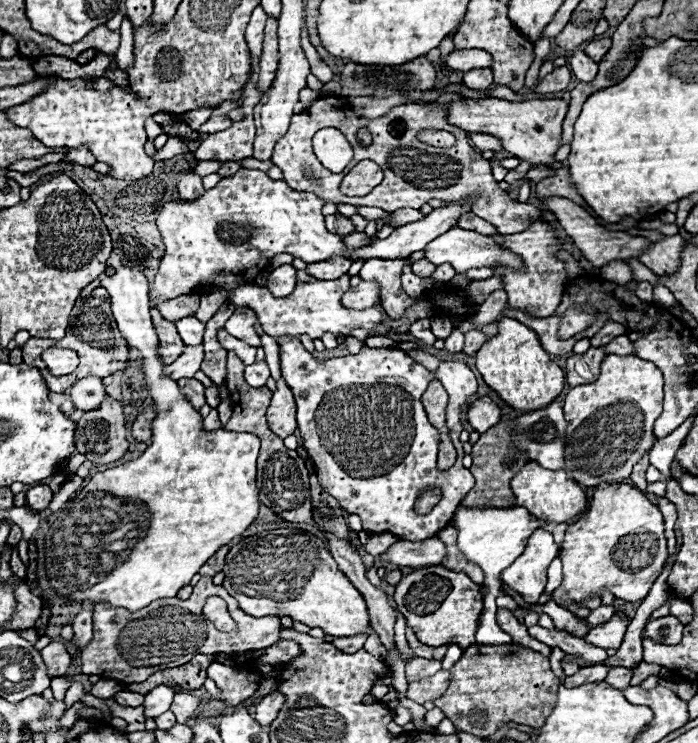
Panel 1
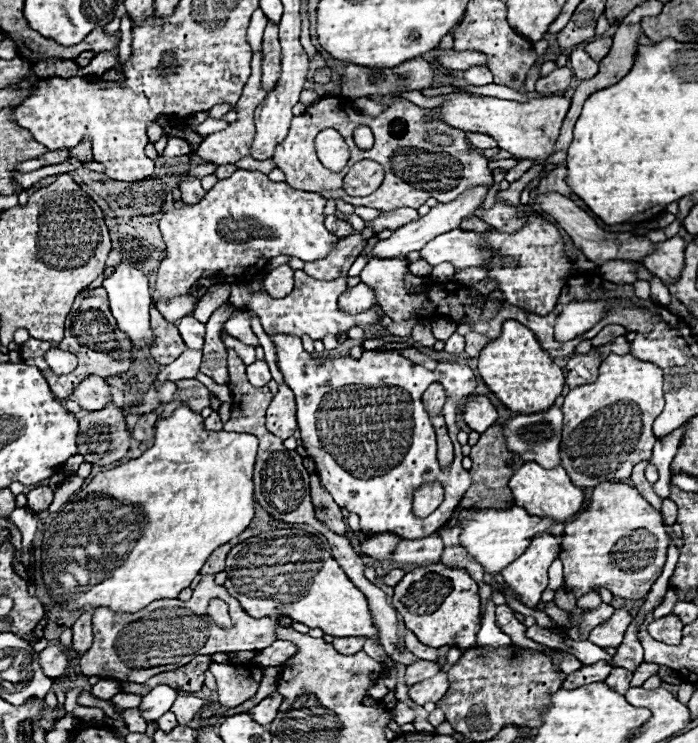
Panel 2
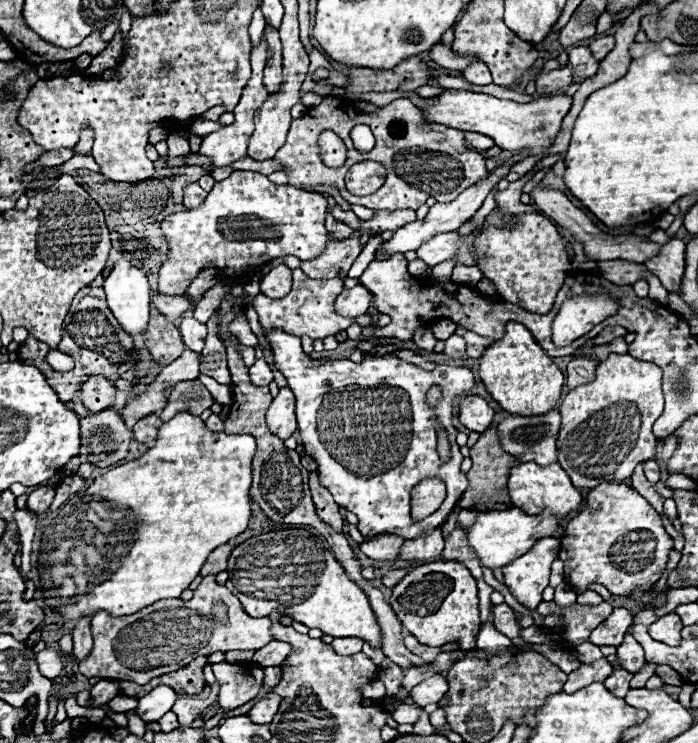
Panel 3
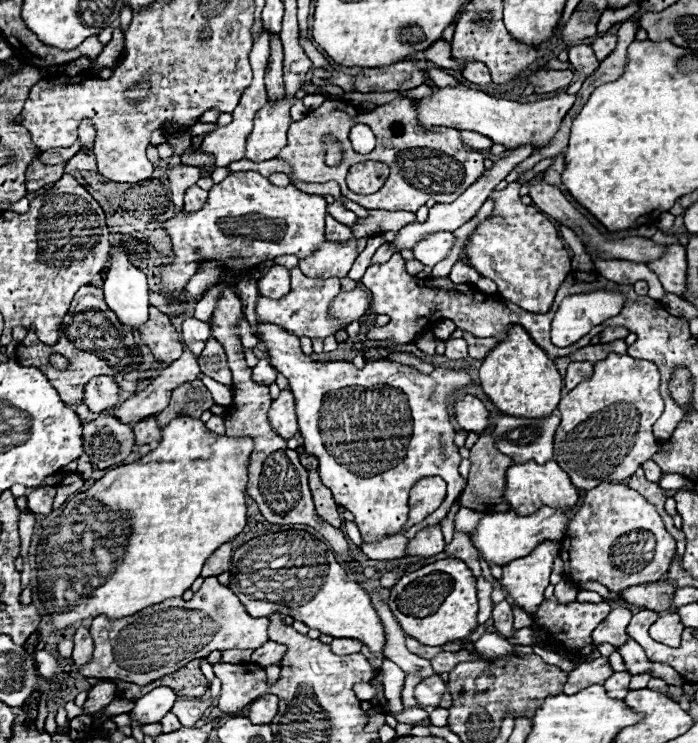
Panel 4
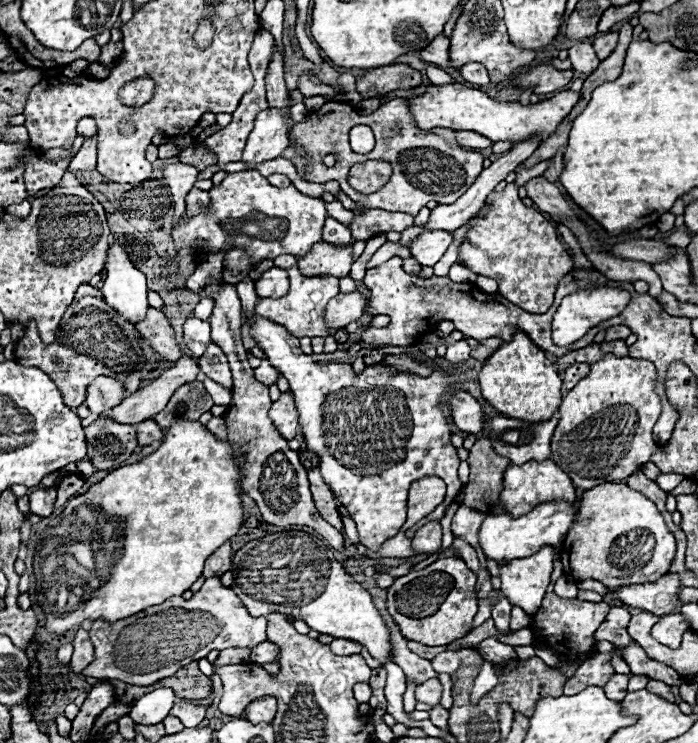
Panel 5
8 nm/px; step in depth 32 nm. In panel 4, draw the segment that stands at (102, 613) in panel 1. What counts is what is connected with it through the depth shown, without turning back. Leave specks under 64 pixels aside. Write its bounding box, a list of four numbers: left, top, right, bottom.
[80,576,268,686]

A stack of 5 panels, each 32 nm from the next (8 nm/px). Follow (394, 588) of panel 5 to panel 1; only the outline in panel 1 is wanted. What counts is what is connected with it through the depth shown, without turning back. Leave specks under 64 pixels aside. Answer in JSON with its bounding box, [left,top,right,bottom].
[394,564,482,648]

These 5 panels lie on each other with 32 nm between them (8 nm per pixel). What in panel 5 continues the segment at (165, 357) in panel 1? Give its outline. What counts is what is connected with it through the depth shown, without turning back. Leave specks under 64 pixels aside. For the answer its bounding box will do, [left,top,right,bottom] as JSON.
[136,306,182,362]

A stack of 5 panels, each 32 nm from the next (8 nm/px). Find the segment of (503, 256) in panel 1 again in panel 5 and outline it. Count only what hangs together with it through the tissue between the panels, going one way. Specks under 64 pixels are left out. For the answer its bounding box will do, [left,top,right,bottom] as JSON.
[410,230,452,266]

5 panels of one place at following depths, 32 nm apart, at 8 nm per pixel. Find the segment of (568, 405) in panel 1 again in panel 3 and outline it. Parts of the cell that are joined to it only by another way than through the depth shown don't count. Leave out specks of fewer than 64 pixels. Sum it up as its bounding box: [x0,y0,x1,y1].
[558,354,664,488]

